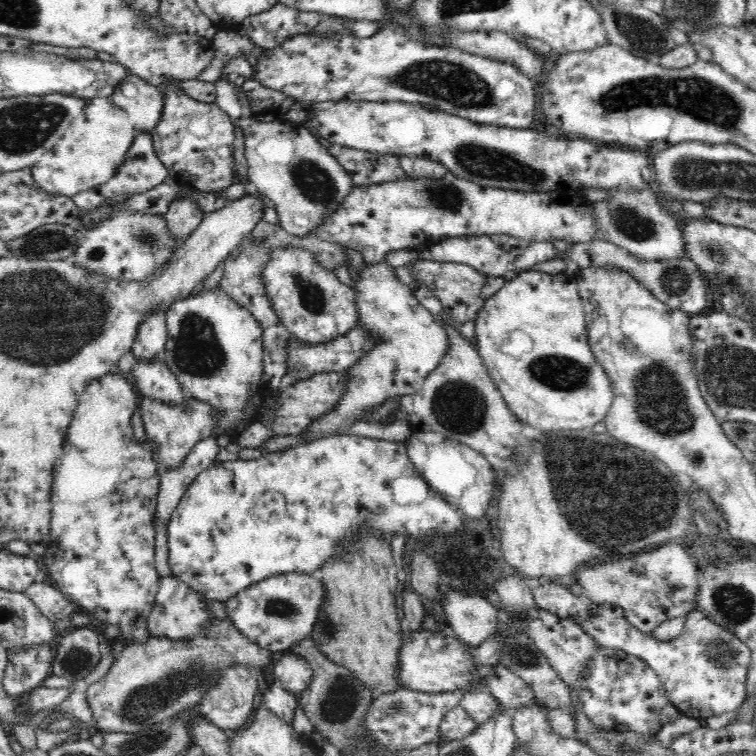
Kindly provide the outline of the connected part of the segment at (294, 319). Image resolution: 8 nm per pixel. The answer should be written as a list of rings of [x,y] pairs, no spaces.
[[[290,245],[271,250],[261,277],[266,297],[277,312],[279,322],[291,332],[293,340],[310,345],[325,343],[356,328],[359,321],[356,290],[340,282],[334,272],[322,267],[308,249]]]

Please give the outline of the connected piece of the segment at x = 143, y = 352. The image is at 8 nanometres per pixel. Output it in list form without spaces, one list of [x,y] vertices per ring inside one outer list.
[[[156,309],[140,321],[131,352],[136,359],[165,362],[165,344],[168,337],[166,315],[162,309]]]

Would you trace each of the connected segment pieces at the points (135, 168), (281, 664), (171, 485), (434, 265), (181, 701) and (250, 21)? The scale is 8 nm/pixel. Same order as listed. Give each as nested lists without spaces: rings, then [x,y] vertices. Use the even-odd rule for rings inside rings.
[[[140,131],[136,132],[134,142],[130,145],[129,152],[126,152],[126,158],[120,164],[118,172],[100,188],[76,194],[73,197],[73,202],[82,211],[96,210],[101,204],[106,203],[107,200],[116,197],[116,195],[144,194],[144,192],[154,190],[156,186],[160,186],[164,182],[169,182],[169,173],[156,155],[156,150],[153,147],[153,133]]]
[[[286,653],[275,662],[274,674],[282,687],[300,698],[302,691],[312,682],[313,671],[302,655]]]
[[[209,437],[198,442],[192,447],[192,450],[187,454],[187,457],[177,467],[170,467],[164,471],[161,476],[159,492],[157,496],[157,509],[155,510],[155,518],[153,519],[155,526],[155,567],[161,578],[172,576],[172,567],[168,563],[168,526],[172,513],[176,506],[180,504],[180,500],[188,490],[192,481],[204,472],[206,468],[210,468],[212,463],[217,460],[219,450],[222,447],[222,440],[214,437]]]
[[[424,259],[424,261],[414,260],[413,274],[416,287],[422,283],[440,300],[444,310],[447,310],[450,318],[458,324],[464,324],[474,320],[480,308],[482,308],[484,298],[481,296],[482,286],[486,284],[486,274],[475,269],[475,267],[456,264],[455,262],[438,262],[436,260]]]
[[[214,618],[208,633],[196,638],[176,641],[151,636],[146,643],[125,645],[108,674],[89,686],[88,703],[98,731],[138,733],[180,712],[192,719],[200,714],[202,696],[212,685],[218,684],[226,668],[238,664],[264,668],[271,662],[272,655],[247,640],[230,619]]]
[[[278,2],[270,10],[248,16],[240,27],[255,46],[265,51],[291,36],[311,33],[313,26],[320,24],[320,18],[321,12],[304,12]]]

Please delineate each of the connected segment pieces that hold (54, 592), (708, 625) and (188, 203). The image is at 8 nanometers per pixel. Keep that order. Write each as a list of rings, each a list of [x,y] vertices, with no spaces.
[[[34,582],[24,590],[24,593],[36,603],[42,614],[52,623],[76,613],[74,603],[68,600],[55,585]]]
[[[604,603],[598,605],[595,611],[579,625],[582,631],[586,631],[600,647],[618,648],[627,654],[644,660],[650,668],[658,674],[660,681],[666,687],[668,699],[682,715],[693,719],[707,719],[710,716],[720,716],[724,713],[738,711],[746,700],[746,682],[752,651],[746,645],[740,644],[740,638],[726,632],[724,628],[712,622],[712,616],[708,616],[700,609],[692,610],[686,616],[684,631],[680,636],[668,642],[657,640],[653,634],[643,634],[640,629],[632,626],[624,616],[622,607],[616,604]]]
[[[176,197],[170,203],[164,219],[171,230],[170,233],[174,233],[176,240],[182,242],[198,229],[204,216],[205,212],[198,207],[196,201],[188,197]]]

